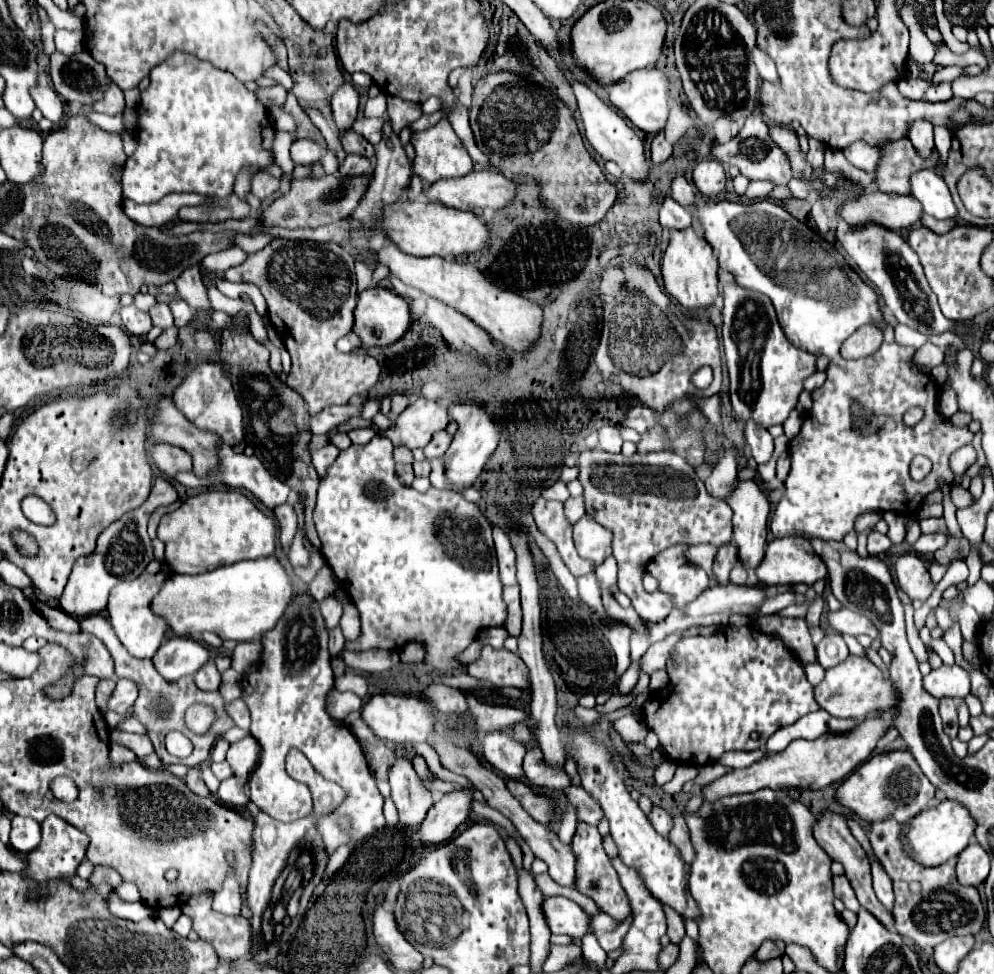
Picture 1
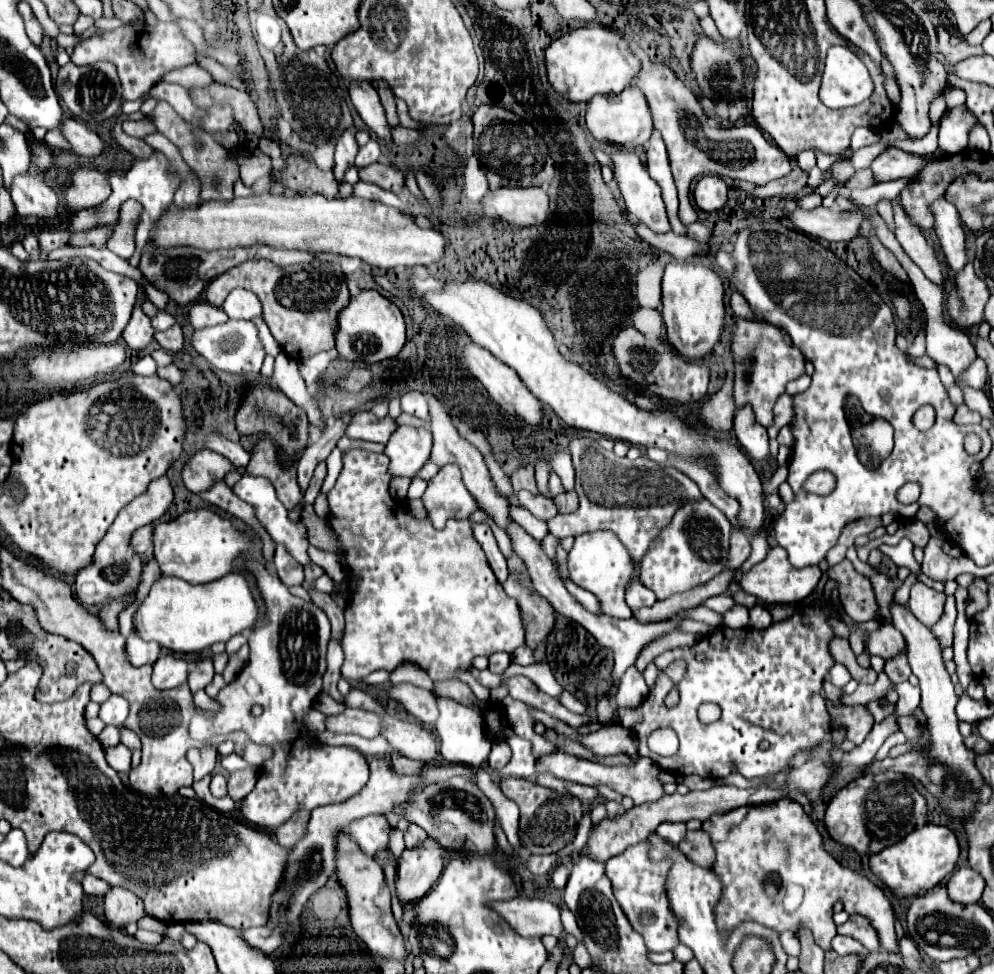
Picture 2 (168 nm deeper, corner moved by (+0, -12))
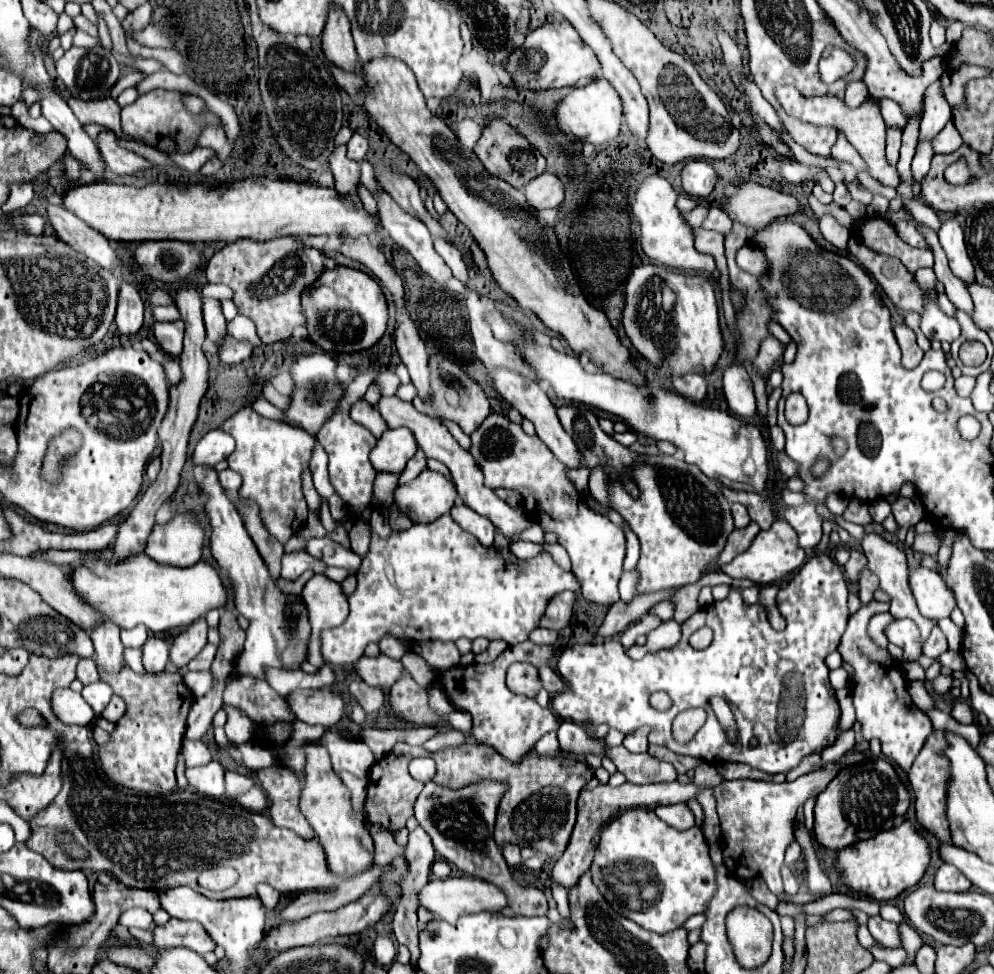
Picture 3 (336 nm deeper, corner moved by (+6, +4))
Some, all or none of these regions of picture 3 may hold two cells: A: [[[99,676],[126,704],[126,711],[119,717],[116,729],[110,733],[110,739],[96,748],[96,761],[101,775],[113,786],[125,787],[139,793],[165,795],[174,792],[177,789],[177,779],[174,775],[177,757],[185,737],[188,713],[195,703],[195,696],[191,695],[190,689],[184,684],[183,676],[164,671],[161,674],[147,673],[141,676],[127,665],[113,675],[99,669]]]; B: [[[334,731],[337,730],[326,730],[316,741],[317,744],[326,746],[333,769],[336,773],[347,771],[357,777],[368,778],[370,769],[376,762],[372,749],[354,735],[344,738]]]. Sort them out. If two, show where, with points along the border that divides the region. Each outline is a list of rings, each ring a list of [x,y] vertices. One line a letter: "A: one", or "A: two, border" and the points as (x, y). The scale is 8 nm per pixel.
A: one
B: one

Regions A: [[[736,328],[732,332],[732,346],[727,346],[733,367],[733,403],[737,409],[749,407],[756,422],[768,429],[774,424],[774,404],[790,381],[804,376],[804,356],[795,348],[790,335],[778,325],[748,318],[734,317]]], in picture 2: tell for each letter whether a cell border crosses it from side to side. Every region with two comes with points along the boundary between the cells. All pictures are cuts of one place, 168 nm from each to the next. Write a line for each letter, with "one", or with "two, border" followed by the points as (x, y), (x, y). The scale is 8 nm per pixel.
A: one

